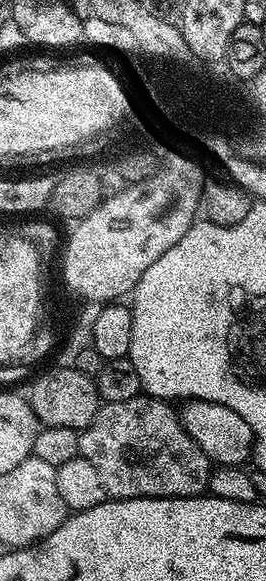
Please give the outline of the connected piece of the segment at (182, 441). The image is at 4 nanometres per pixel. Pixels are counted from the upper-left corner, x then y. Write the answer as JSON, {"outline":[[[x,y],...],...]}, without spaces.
{"outline":[[[139,395],[128,399],[126,402],[108,402],[99,408],[96,419],[92,419],[92,423],[87,429],[81,430],[78,438],[78,451],[81,457],[88,459],[88,463],[92,463],[92,467],[96,467],[96,471],[100,471],[100,479],[104,479],[104,487],[107,494],[111,498],[121,499],[124,497],[197,497],[205,494],[210,487],[210,477],[212,474],[212,462],[209,455],[201,449],[196,443],[196,439],[192,439],[192,435],[188,435],[188,431],[182,426],[182,418],[177,412],[174,413],[169,409],[167,402],[160,397],[152,397],[149,395]]]}

